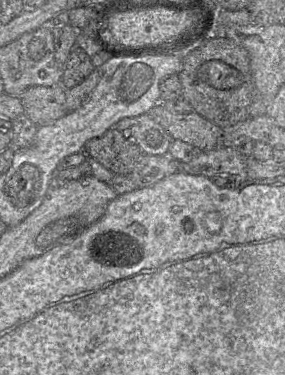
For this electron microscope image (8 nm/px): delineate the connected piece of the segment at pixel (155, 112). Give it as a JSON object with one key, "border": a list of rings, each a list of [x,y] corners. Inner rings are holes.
{"border":[[[159,103],[147,114],[160,124],[173,140],[184,141],[198,147],[202,151],[210,151],[222,146],[223,129],[196,112],[174,113],[167,110],[163,103]]]}

